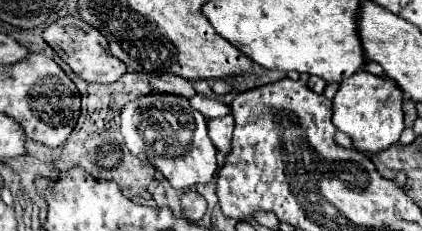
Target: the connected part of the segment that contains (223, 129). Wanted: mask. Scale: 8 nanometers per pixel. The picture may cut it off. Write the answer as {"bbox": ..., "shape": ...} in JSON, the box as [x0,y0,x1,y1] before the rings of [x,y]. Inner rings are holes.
{"bbox":[207,115,233,153],"shape":[[[231,115],[217,117],[217,119],[211,119],[207,125],[209,125],[209,137],[211,137],[213,145],[221,153],[227,153],[229,151],[231,133],[233,133],[233,117]]]}

